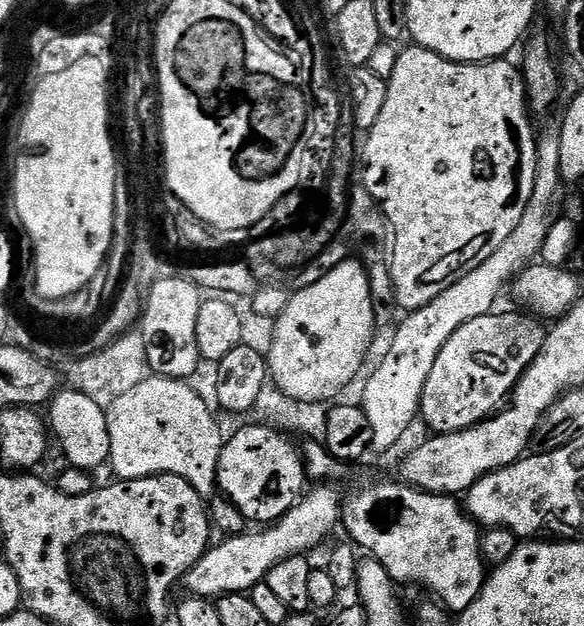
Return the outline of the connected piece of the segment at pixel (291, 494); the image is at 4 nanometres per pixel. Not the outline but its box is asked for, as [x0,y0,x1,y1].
[218,424,304,524]

